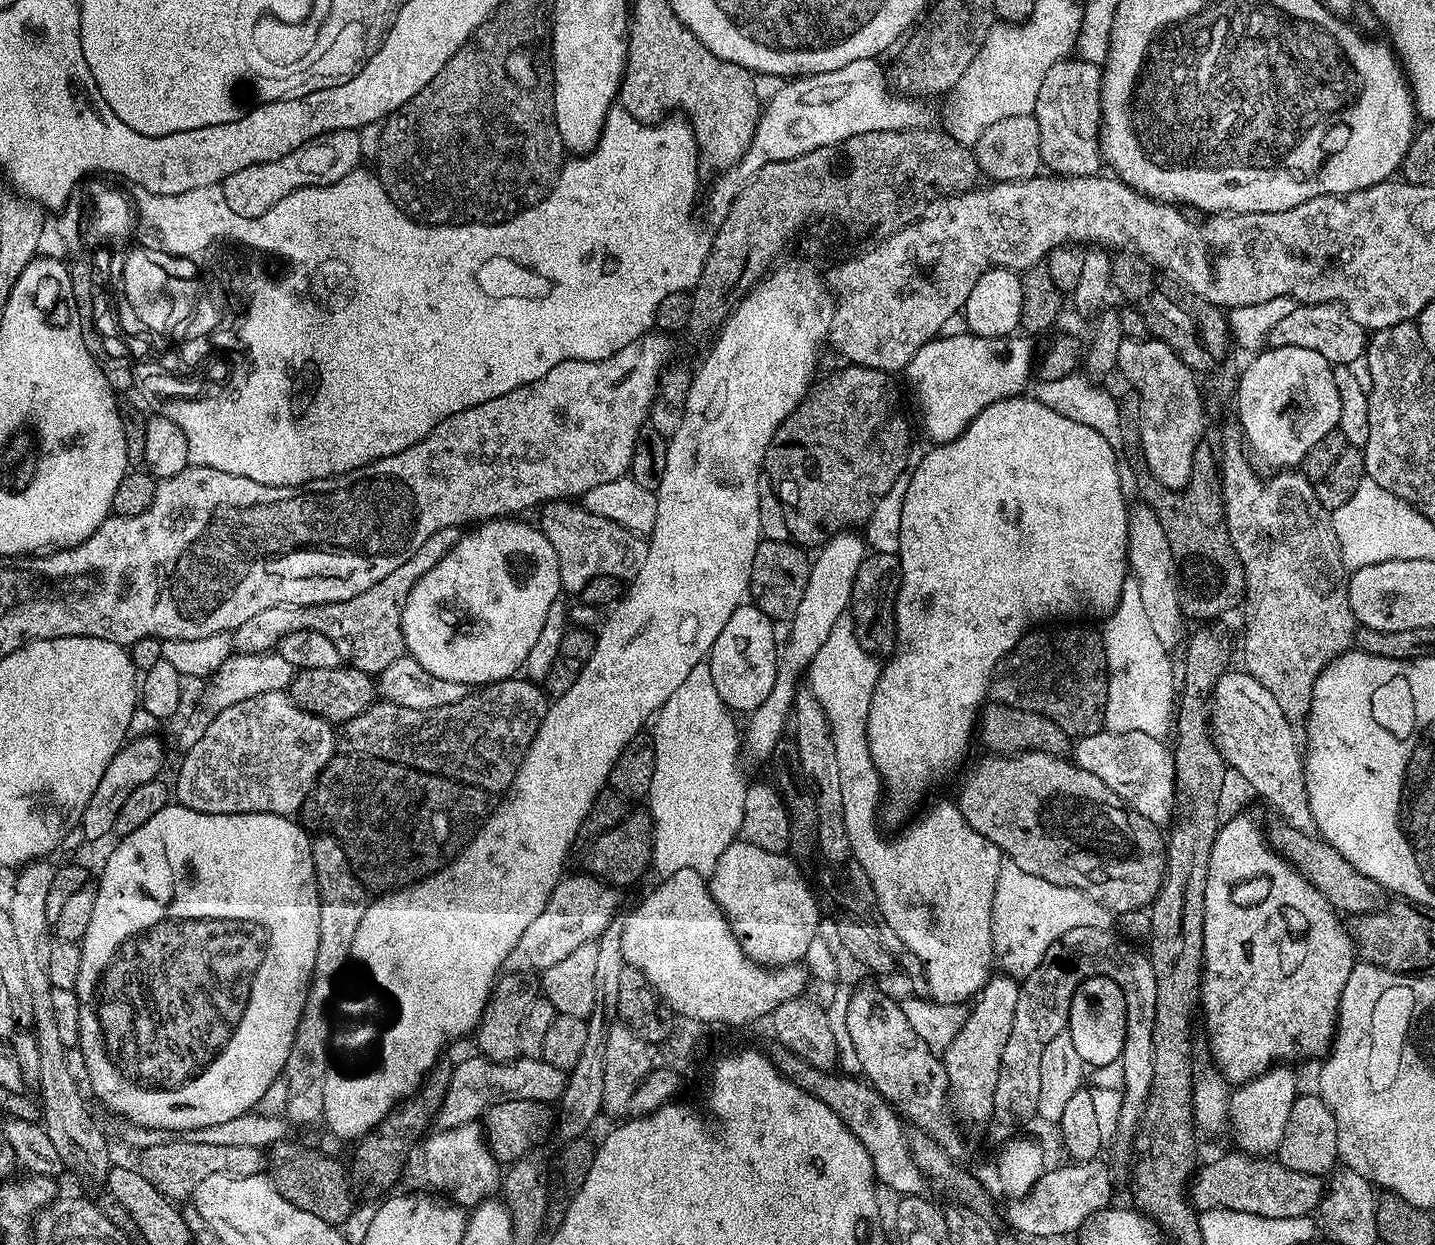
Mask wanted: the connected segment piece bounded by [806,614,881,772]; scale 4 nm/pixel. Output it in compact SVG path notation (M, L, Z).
M851 615L838 618L834 630L827 636L822 650L806 669L806 680L812 683L815 703L822 706L832 727L834 750L837 751L838 772L844 768L875 768L868 742L870 702L879 682L881 665L875 656L866 654L858 642L856 623Z

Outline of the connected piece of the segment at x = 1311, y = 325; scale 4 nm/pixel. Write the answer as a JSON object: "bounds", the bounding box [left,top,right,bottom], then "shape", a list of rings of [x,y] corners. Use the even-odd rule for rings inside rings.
{"bounds":[1267,304,1369,366],"shape":[[[1300,304],[1282,322],[1269,332],[1267,347],[1298,346],[1322,354],[1333,366],[1349,366],[1356,358],[1365,355],[1369,333],[1341,305]]]}

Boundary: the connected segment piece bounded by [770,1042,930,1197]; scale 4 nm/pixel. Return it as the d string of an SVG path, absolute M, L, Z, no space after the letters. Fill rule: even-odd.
M779 1042L773 1045L772 1052L770 1051L772 1063L784 1073L791 1083L814 1094L814 1098L826 1102L826 1106L830 1106L830 1110L834 1110L834 1114L842 1118L850 1134L854 1134L854 1138L858 1138L858 1142L866 1146L866 1154L870 1154L876 1179L883 1187L885 1184L890 1191L900 1192L896 1194L901 1197L919 1196L925 1191L924 1187L929 1187L928 1177L924 1175L918 1162L912 1156L909 1137L904 1137L905 1125L901 1117L887 1100L883 1100L876 1093L876 1089L871 1084L860 1078L847 1080L844 1076L834 1076L836 1074L831 1071L810 1066L801 1056L795 1056L786 1045Z

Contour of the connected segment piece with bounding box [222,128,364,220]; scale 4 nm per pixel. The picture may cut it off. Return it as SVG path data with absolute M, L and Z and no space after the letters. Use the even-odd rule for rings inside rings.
M354 128L323 132L321 136L314 138L310 142L297 144L294 151L282 158L278 158L274 162L248 164L246 170L232 172L230 178L226 178L222 182L226 206L230 206L230 210L234 210L234 214L238 214L238 218L257 220L259 216L266 214L266 210L270 210L270 206L278 206L278 202L282 202L282 198L286 198L298 190L303 188L325 188L342 178L346 178L349 174L355 172L357 168L361 167L362 164L360 155L364 152L364 144L360 141L360 135L361 133Z

